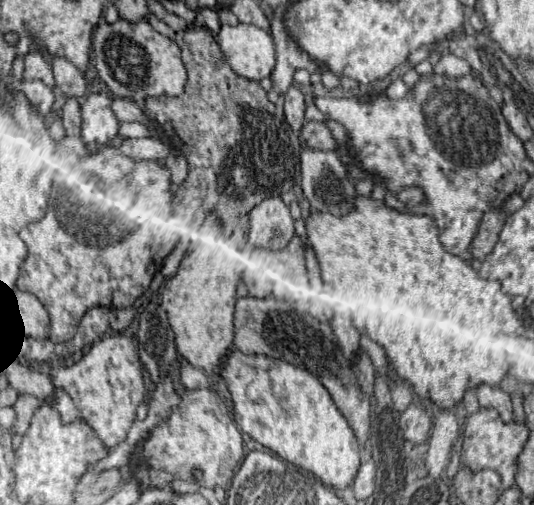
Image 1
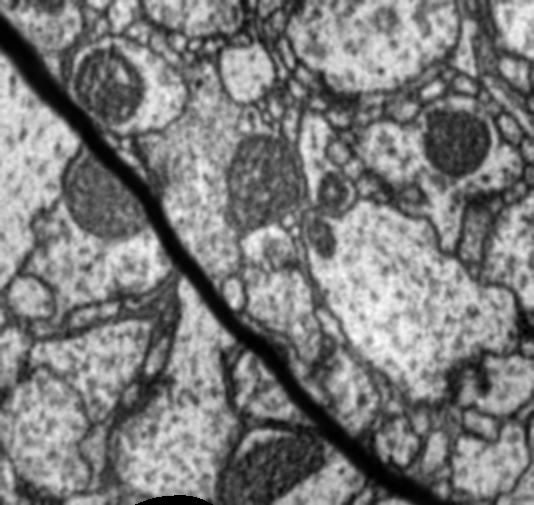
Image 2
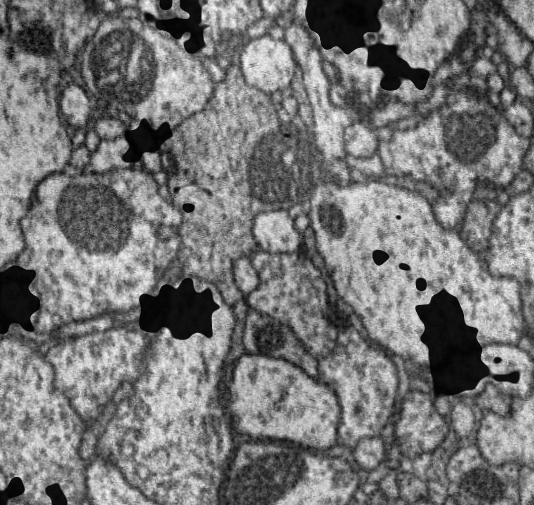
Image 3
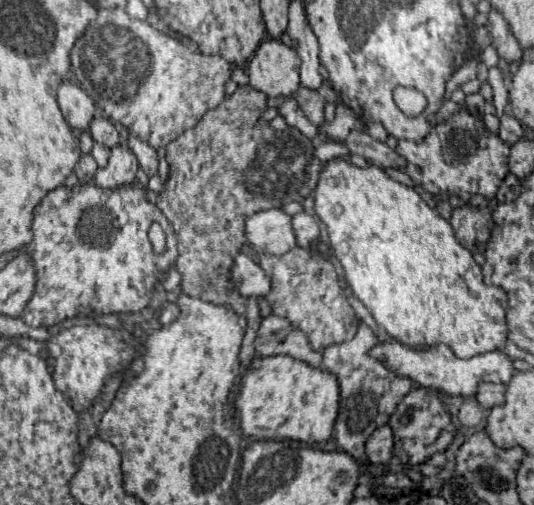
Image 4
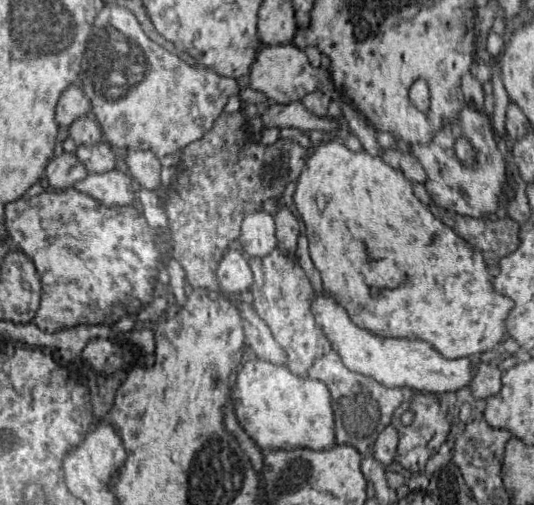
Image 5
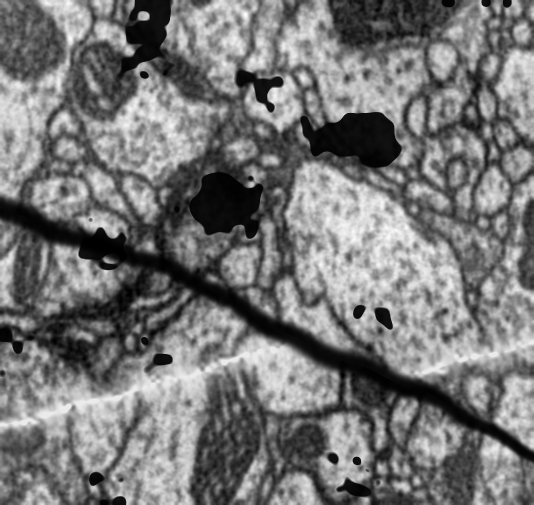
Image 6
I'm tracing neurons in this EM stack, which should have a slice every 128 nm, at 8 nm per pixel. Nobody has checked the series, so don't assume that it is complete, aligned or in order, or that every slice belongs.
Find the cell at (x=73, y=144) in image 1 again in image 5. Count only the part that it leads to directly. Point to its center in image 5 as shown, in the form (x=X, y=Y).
(x=63, y=171)

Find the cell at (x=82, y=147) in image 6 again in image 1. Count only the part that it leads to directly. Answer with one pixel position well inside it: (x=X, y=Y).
(x=128, y=111)

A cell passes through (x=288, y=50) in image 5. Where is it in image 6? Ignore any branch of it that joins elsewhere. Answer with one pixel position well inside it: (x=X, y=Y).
(x=275, y=98)

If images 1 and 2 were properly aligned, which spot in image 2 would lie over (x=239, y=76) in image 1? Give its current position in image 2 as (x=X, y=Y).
(x=232, y=93)

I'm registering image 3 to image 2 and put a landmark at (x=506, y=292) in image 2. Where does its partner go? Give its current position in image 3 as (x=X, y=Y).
(x=515, y=283)

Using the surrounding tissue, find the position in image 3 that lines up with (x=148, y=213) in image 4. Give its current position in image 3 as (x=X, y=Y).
(x=152, y=207)

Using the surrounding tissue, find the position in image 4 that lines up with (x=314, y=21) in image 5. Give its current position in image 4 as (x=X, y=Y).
(x=308, y=29)

